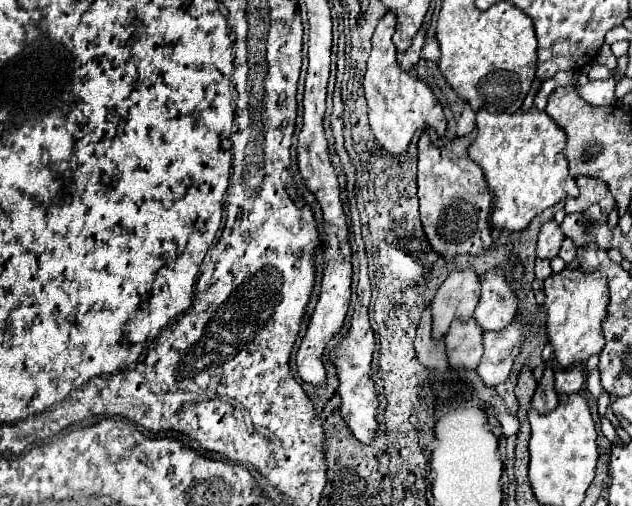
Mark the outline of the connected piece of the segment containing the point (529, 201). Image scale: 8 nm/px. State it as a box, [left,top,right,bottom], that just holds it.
[468,106,578,232]

